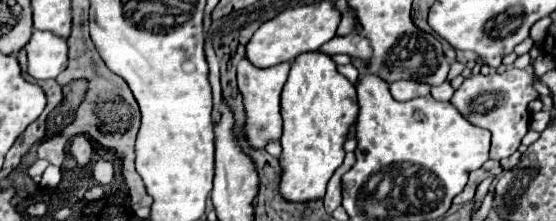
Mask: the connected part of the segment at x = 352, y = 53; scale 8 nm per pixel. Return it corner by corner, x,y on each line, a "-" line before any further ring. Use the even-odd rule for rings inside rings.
359,25
351,33
347,33
347,35
341,35
341,37
335,35
331,41
327,41
319,50
327,55
349,55
351,59
359,59
363,65
367,65
369,59
373,57
369,41
363,35
363,31
359,29

